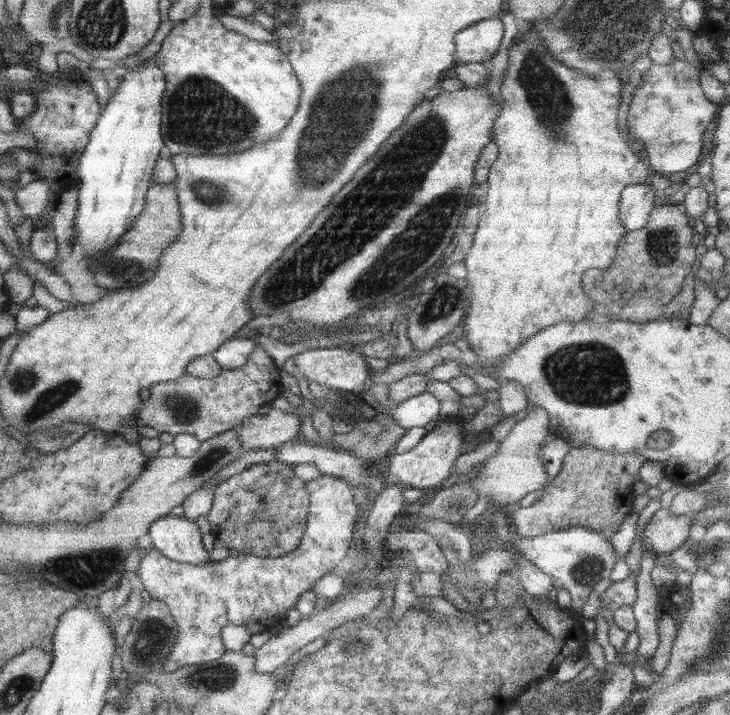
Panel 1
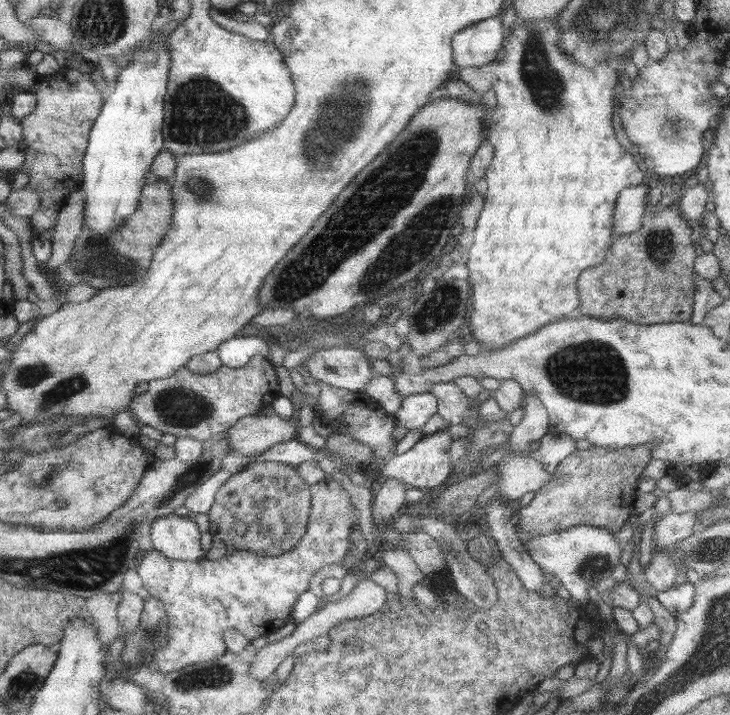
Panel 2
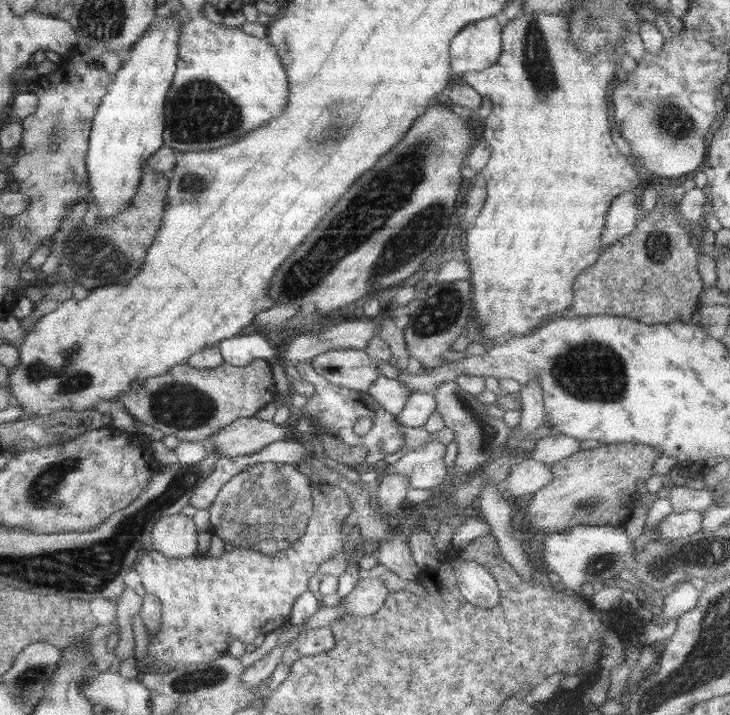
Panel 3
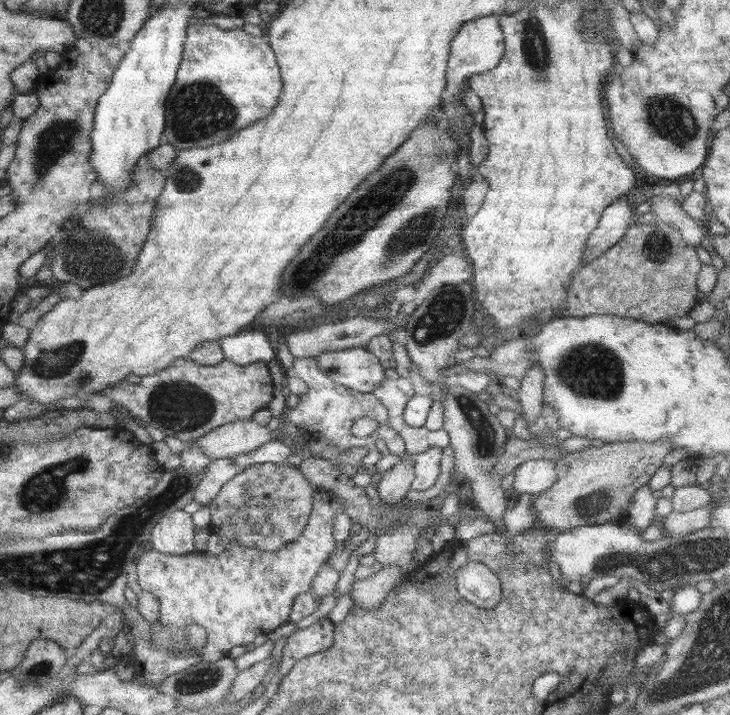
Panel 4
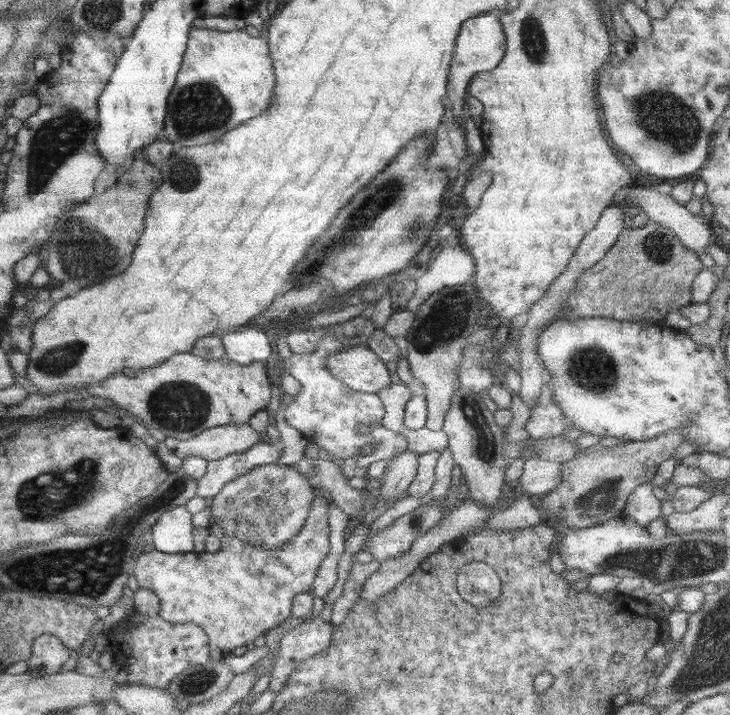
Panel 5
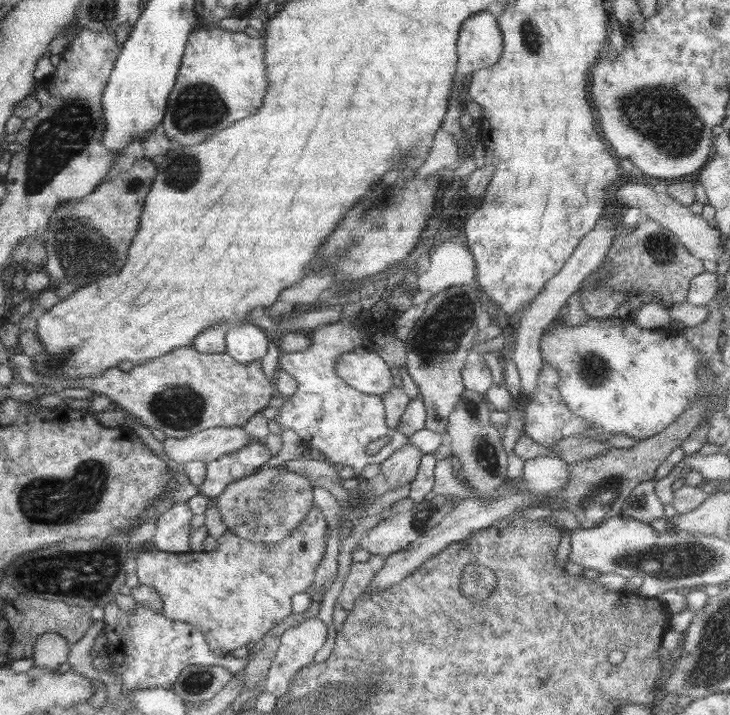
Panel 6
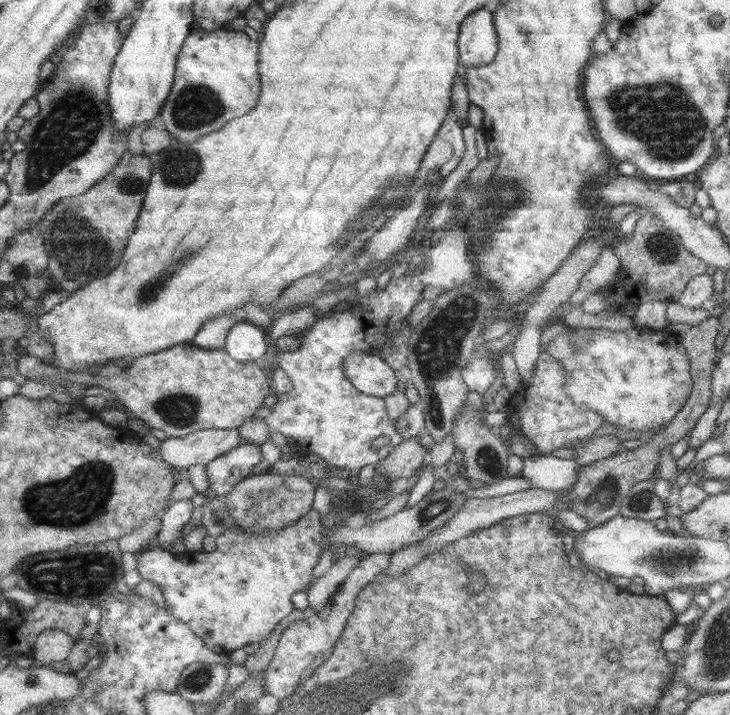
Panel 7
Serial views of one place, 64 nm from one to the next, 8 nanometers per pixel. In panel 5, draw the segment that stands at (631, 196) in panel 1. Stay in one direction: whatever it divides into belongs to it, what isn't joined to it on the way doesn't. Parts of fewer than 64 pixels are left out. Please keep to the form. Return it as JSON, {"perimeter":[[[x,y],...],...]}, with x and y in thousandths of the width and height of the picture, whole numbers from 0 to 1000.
{"perimeter":[[[844,287],[832,288],[827,297],[822,301],[816,316],[808,324],[800,329],[797,338],[790,347],[789,355],[782,361],[782,368],[775,378],[768,383],[755,401],[749,406],[745,417],[740,418],[729,431],[722,436],[723,449],[721,455],[715,456],[704,467],[705,477],[711,484],[711,502],[714,506],[714,516],[711,524],[714,526],[714,544],[708,551],[715,558],[715,562],[723,568],[729,575],[737,565],[741,545],[748,527],[748,517],[742,502],[736,497],[736,476],[742,464],[742,460],[759,448],[759,442],[775,428],[775,417],[778,410],[789,400],[793,386],[808,373],[812,373],[821,364],[825,364],[838,343],[847,336],[847,329],[853,324],[853,320],[860,313],[860,298],[856,291]]]}

